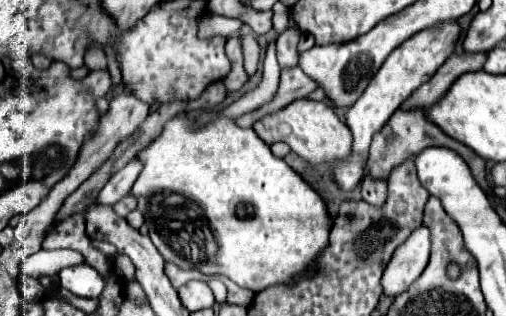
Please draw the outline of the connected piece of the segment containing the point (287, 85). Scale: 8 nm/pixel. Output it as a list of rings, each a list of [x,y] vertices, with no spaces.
[[[299,66],[285,68],[285,70],[281,70],[279,88],[277,88],[273,100],[267,102],[267,104],[263,104],[261,108],[249,112],[249,114],[239,116],[237,124],[243,126],[243,128],[251,128],[257,120],[265,118],[267,114],[275,114],[275,110],[283,110],[283,106],[289,106],[291,102],[295,102],[299,98],[305,98],[315,88],[317,88],[317,84]]]

